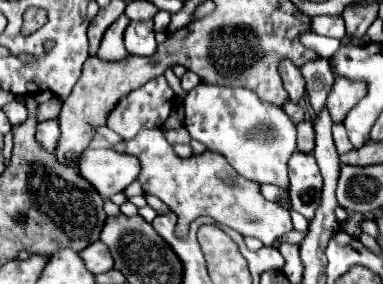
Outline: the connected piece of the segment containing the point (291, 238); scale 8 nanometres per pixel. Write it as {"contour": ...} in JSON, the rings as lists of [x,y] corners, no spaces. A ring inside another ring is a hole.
{"contour":[[[291,230],[290,232],[285,233],[283,237],[280,237],[278,240],[276,240],[272,244],[272,246],[278,249],[282,242],[288,242],[290,244],[299,244],[304,239],[305,235],[306,235],[306,232]]]}

